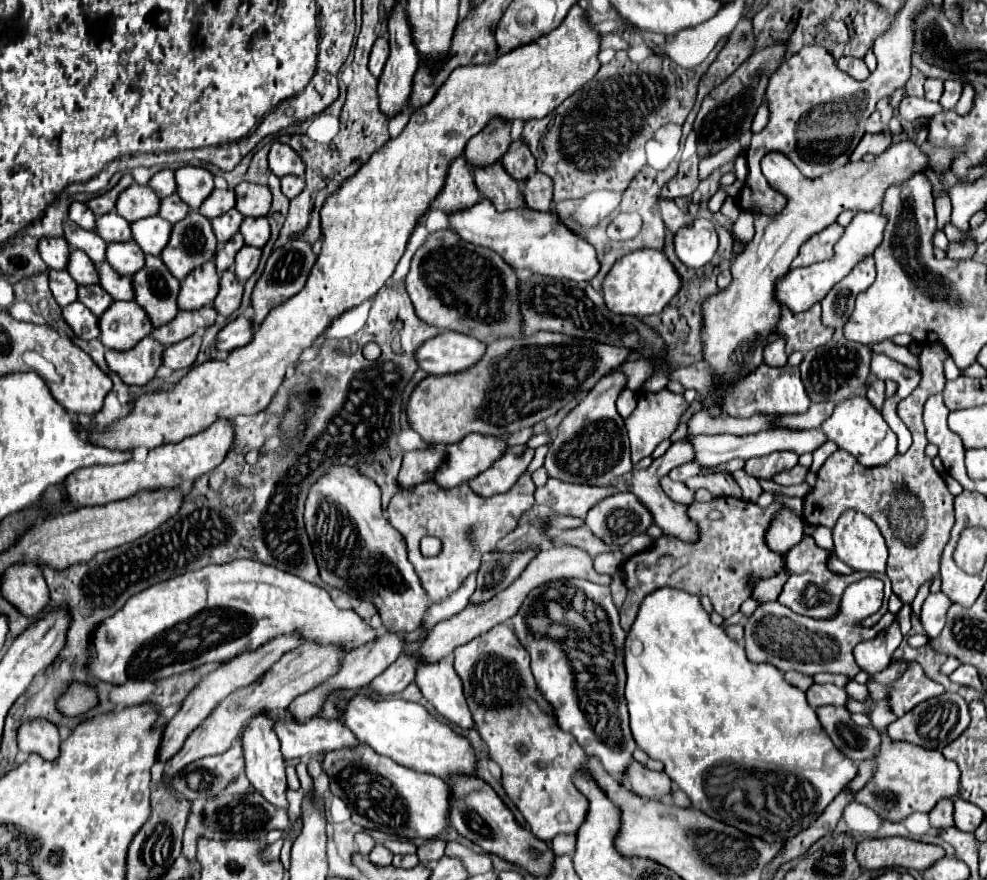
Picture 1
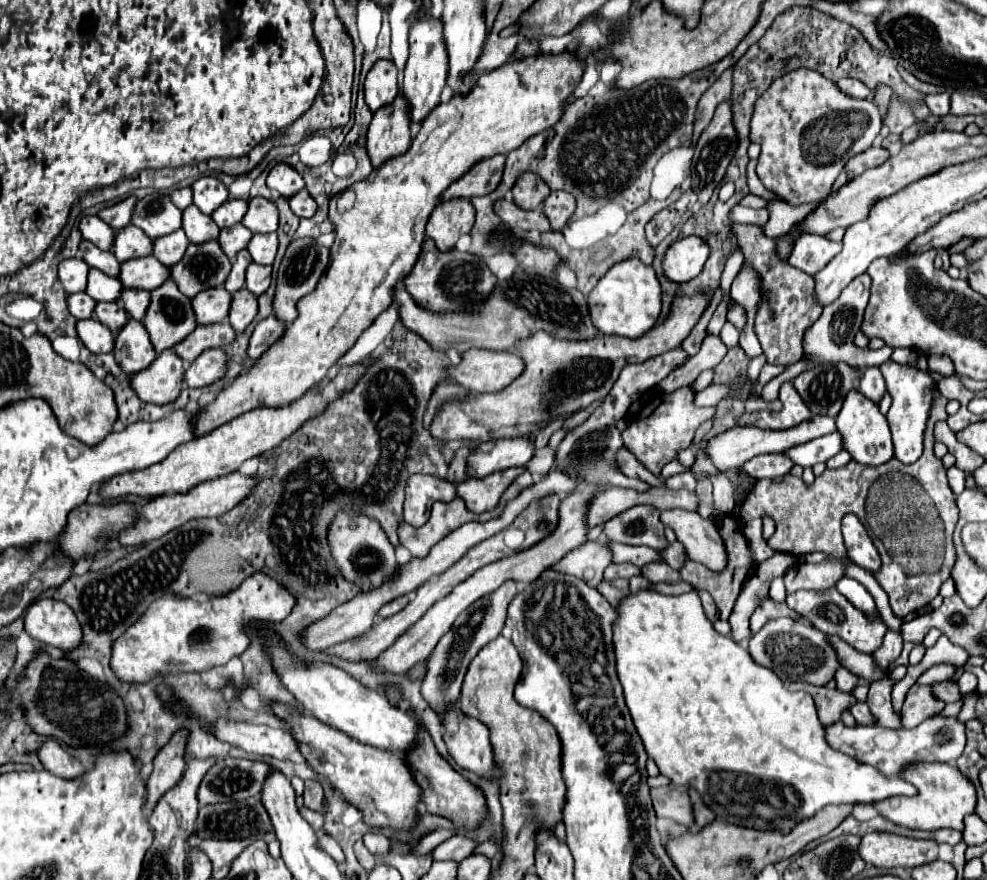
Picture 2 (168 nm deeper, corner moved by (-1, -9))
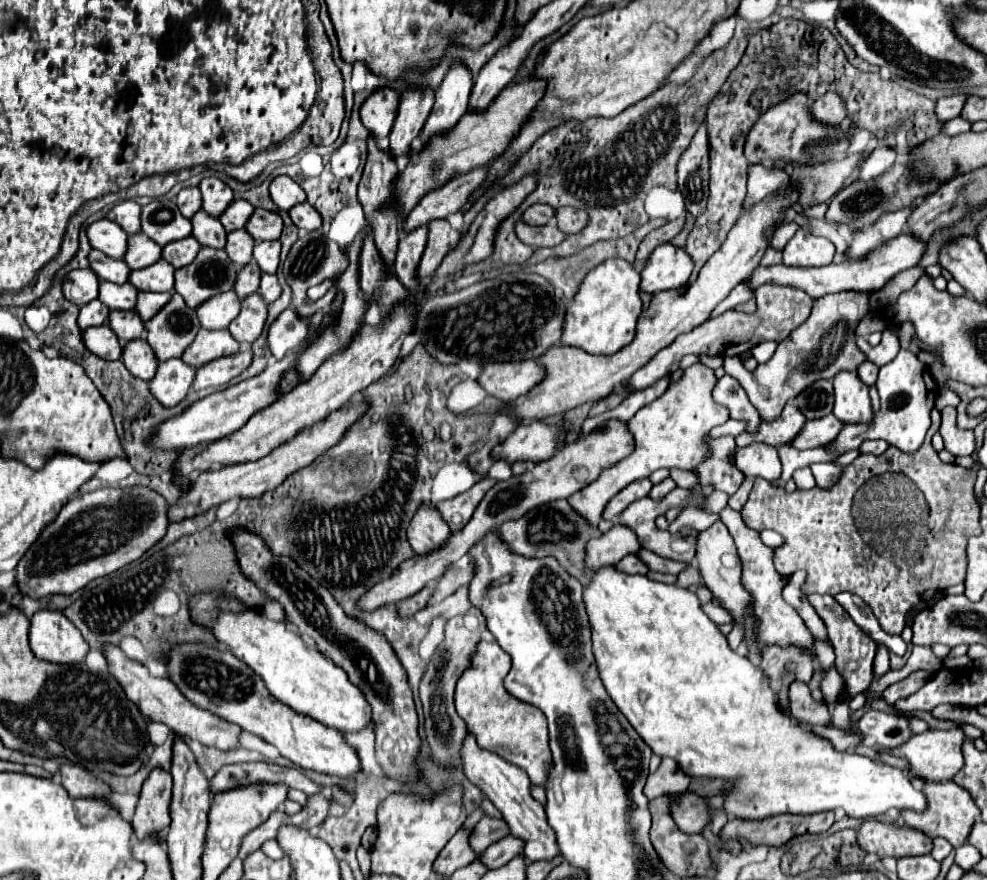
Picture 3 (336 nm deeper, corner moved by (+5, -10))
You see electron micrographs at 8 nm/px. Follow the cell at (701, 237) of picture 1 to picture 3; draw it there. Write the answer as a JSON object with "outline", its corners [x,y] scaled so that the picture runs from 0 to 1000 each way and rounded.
{"outline":[[[682,277],[666,280],[649,309],[649,330],[656,334],[666,334],[672,330],[682,330],[694,325],[702,309],[700,291]]]}

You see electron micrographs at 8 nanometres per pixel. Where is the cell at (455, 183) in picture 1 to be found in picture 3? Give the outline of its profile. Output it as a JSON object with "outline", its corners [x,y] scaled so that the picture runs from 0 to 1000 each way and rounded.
{"outline":[[[453,250],[435,252],[435,273],[433,273],[433,282],[425,295],[425,302],[422,302],[422,316],[425,318],[437,316],[439,309],[445,305],[447,295],[451,293],[451,289],[463,280],[465,270],[467,270],[467,266],[463,261],[459,261]]]}

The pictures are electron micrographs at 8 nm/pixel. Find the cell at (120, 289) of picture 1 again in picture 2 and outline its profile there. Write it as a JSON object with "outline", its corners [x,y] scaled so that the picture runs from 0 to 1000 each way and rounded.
{"outline":[[[125,328],[123,342],[125,342],[125,349],[127,349],[129,358],[139,363],[139,365],[143,365],[145,358],[147,358],[147,351],[151,347],[151,331],[145,331],[145,328]]]}

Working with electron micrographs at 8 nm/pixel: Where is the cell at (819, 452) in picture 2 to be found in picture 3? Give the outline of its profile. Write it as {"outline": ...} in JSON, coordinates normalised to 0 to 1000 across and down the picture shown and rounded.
{"outline":[[[917,395],[911,398],[911,402],[891,420],[889,443],[893,452],[893,464],[884,470],[884,477],[880,482],[858,482],[852,493],[840,505],[846,514],[858,514],[864,509],[870,509],[876,500],[893,498],[899,500],[903,507],[915,511],[915,514],[927,514],[941,489],[941,468],[947,461],[949,450],[949,436],[937,414],[929,409],[929,405]]]}

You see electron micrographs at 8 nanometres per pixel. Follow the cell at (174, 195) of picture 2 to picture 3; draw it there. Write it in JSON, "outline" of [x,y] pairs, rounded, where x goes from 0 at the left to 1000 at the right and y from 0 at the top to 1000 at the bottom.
{"outline":[[[202,211],[185,214],[179,223],[179,234],[187,248],[196,248],[198,241],[204,239],[204,216]]]}

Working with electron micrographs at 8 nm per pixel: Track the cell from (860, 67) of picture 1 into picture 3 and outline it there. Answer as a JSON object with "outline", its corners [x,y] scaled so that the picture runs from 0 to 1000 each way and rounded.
{"outline":[[[838,105],[834,111],[826,114],[820,120],[820,130],[838,143],[846,143],[856,134],[856,118],[846,105]]]}

